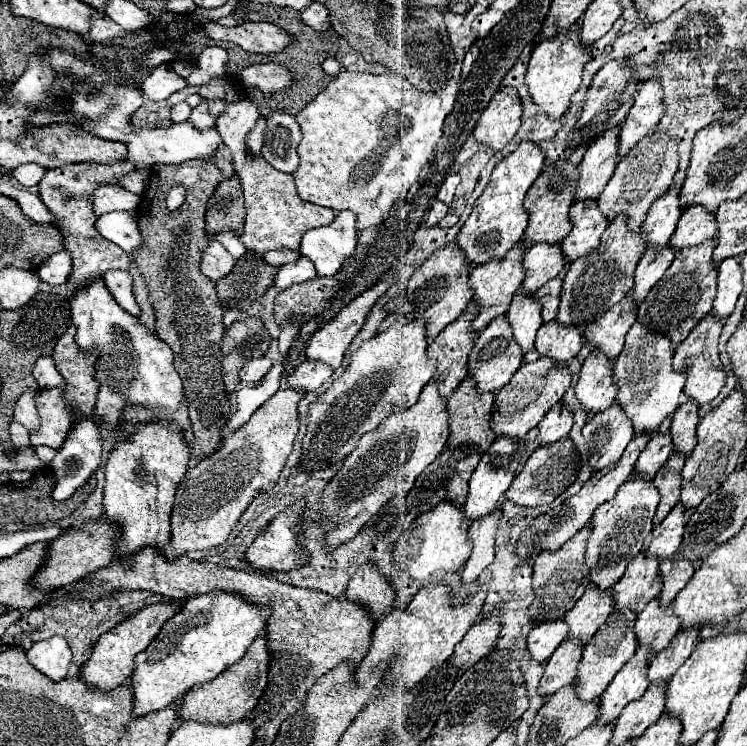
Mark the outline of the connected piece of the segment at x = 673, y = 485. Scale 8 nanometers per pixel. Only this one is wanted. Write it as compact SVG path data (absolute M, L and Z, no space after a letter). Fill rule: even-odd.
M672 453L670 459L664 463L664 467L656 473L656 477L654 477L654 487L656 487L658 493L660 493L660 503L658 503L654 521L662 521L662 519L668 515L668 511L672 511L672 507L678 503L680 483L682 483L680 471L682 471L682 467L684 467L684 461L686 461L684 455Z

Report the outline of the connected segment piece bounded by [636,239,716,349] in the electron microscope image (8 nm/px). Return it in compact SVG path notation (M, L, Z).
M710 239L708 243L696 247L684 247L684 251L674 257L664 277L652 287L648 297L638 307L636 321L652 331L670 337L672 349L676 349L698 325L698 321L704 319L712 309L712 299L716 295L716 267L710 261L716 247L714 241L716 239Z

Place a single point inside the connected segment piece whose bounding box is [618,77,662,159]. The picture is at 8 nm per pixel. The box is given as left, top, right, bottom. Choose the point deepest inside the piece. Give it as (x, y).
(647, 109)

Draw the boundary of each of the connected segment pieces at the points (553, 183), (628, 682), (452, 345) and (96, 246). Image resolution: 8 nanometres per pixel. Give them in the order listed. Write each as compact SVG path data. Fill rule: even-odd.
M560 159L552 165L546 167L544 173L532 183L528 189L524 209L528 211L528 229L524 231L522 243L524 245L534 245L534 243L548 243L556 245L560 243L572 229L568 221L568 209L574 203L574 187L576 187L576 177L578 177L578 165L576 159Z
M640 647L636 649L636 655L616 673L616 677L600 697L600 711L596 723L608 725L616 721L620 711L630 701L636 701L644 695L648 687L646 665L648 665L648 647Z
M470 303L468 309L428 345L428 359L436 361L434 379L438 383L442 399L448 399L466 377L468 353L476 339L476 333L470 333L468 327L476 313L478 307Z
M122 161L116 165L100 165L100 163L74 163L64 165L58 169L50 169L44 179L38 183L40 199L56 215L56 223L60 223L58 231L62 235L62 247L66 253L72 255L72 273L66 281L68 297L72 297L76 291L84 289L88 283L102 279L106 271L112 269L128 269L130 267L130 255L124 253L114 243L108 243L98 229L96 229L96 213L92 211L92 195L96 187L100 185L118 185L118 179L128 175L134 169L130 161Z

